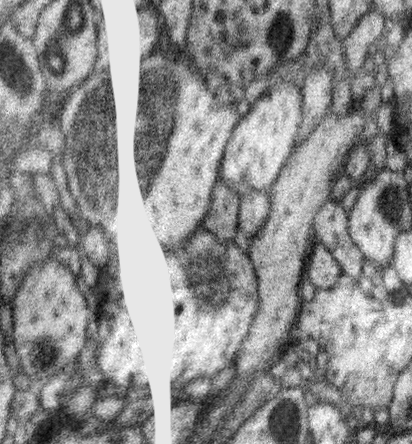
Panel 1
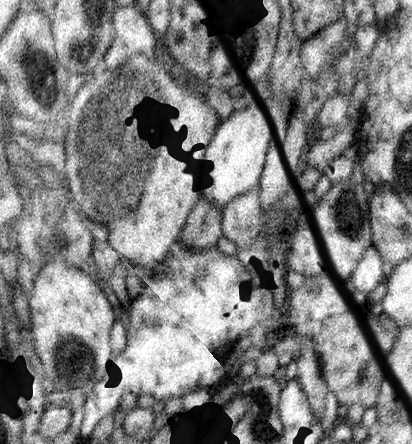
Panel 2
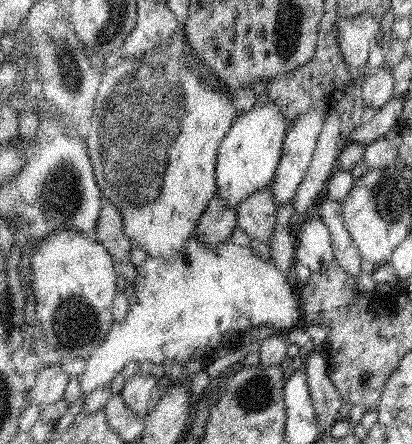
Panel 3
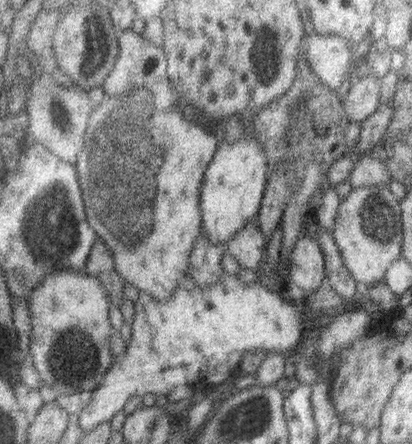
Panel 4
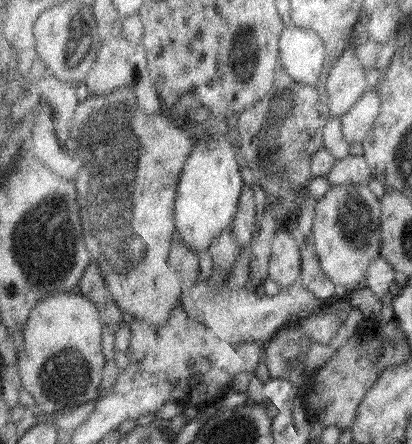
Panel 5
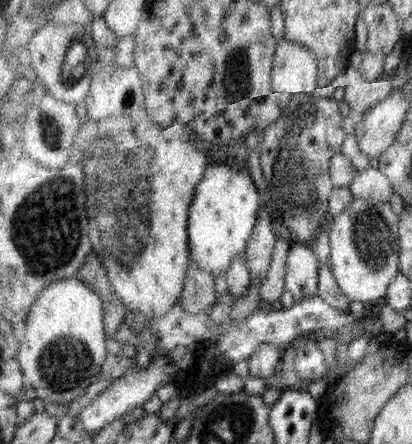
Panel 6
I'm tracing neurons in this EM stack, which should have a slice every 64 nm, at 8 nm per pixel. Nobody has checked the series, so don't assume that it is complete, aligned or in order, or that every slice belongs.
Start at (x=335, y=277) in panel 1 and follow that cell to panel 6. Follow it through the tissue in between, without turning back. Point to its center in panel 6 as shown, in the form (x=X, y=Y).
(x=303, y=273)

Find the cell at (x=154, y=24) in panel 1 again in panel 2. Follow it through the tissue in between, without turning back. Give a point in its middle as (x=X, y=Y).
(x=134, y=34)

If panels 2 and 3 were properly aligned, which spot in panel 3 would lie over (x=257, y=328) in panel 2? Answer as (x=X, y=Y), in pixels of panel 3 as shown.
(x=267, y=317)

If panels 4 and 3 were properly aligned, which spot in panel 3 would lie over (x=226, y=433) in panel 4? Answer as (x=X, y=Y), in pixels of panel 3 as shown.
(x=222, y=409)

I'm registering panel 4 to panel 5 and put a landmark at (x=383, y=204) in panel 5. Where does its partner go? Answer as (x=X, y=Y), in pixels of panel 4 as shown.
(x=403, y=209)

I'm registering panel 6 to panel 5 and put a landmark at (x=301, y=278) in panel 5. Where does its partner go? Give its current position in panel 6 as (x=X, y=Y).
(x=320, y=288)

